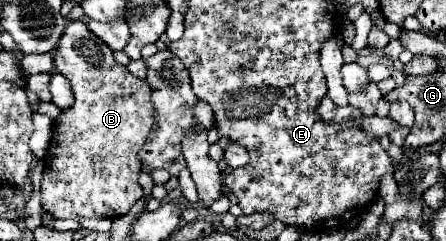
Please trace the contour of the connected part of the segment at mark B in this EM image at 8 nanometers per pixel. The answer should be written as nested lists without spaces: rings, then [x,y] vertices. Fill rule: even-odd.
[[[71,21],[59,39],[55,69],[71,83],[75,103],[53,123],[53,137],[45,153],[41,203],[53,219],[105,215],[117,219],[143,197],[137,159],[155,117],[151,87],[133,77],[113,59],[113,51],[93,35],[83,21]]]

